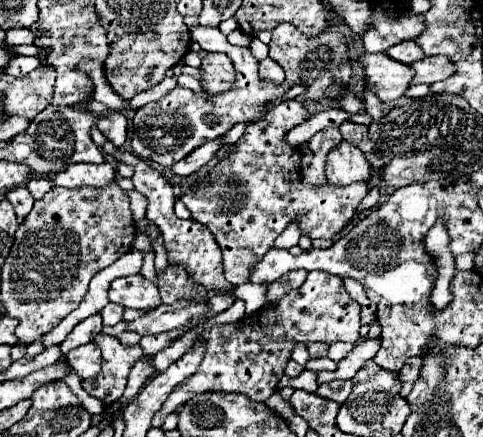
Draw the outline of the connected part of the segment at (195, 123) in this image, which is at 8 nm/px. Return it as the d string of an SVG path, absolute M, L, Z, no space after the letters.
M196 26L190 29L191 40L197 42L201 49L217 53L222 52L232 57L236 67L236 81L232 89L222 95L202 97L192 89L176 85L168 95L158 99L156 103L148 103L134 113L134 135L132 135L132 151L148 161L154 161L162 167L172 167L180 159L188 157L198 145L222 137L236 123L252 123L266 115L266 107L282 97L290 85L276 85L272 81L264 81L258 75L258 59L246 47L234 47L226 41L226 37L218 28Z

